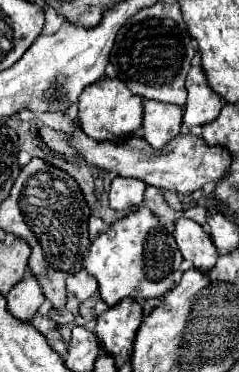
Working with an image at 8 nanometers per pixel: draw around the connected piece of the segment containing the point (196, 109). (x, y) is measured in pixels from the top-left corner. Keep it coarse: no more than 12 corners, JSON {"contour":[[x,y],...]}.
{"contour":[[191,67],[183,125],[215,121],[223,99],[211,91],[201,67]]}

